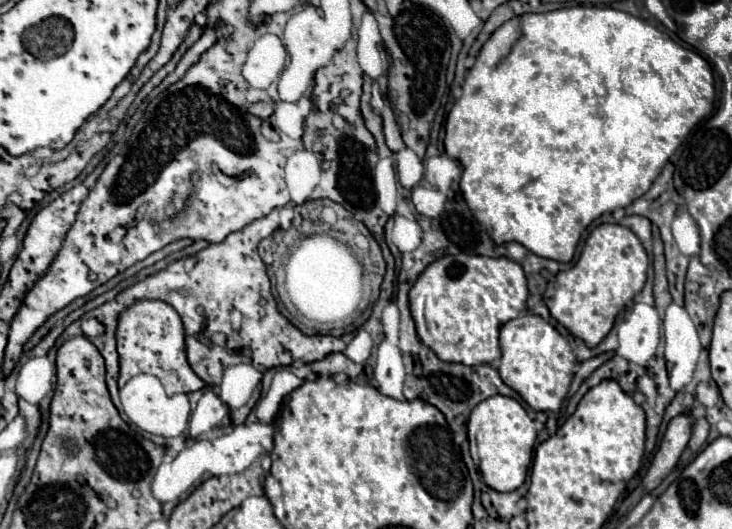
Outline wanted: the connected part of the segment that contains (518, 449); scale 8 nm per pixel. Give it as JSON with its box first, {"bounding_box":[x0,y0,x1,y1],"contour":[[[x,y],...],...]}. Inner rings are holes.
{"bounding_box":[467,395,537,491],"contour":[[[495,395],[481,401],[467,421],[467,436],[471,457],[482,479],[495,491],[515,491],[527,477],[537,439],[536,422],[527,415],[523,405],[511,397]]]}

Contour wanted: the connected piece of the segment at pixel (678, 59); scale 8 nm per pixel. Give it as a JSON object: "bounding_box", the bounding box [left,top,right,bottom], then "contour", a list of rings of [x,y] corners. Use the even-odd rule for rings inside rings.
{"bounding_box":[445,5,715,263],"contour":[[[573,5],[549,13],[527,13],[505,22],[482,46],[475,67],[467,73],[467,79],[463,83],[461,99],[457,99],[457,103],[449,111],[445,123],[445,153],[451,159],[457,159],[461,163],[463,177],[459,187],[463,199],[471,209],[471,213],[475,215],[475,219],[481,223],[481,227],[489,233],[489,237],[497,245],[517,241],[539,257],[553,259],[559,263],[569,263],[573,259],[575,247],[585,227],[593,219],[601,217],[603,213],[611,213],[619,207],[627,207],[635,199],[645,195],[651,183],[655,181],[655,177],[661,173],[663,165],[669,161],[675,149],[689,135],[689,131],[703,117],[711,114],[713,101],[715,101],[715,89],[713,89],[711,65],[695,51],[675,43],[667,33],[659,31],[649,21],[633,17],[619,9],[597,5]]]}

